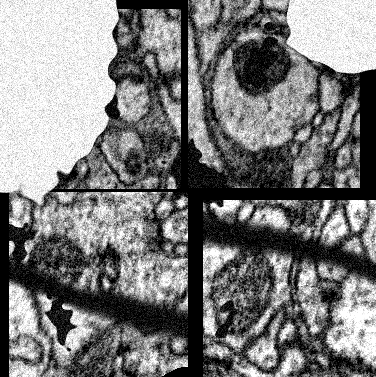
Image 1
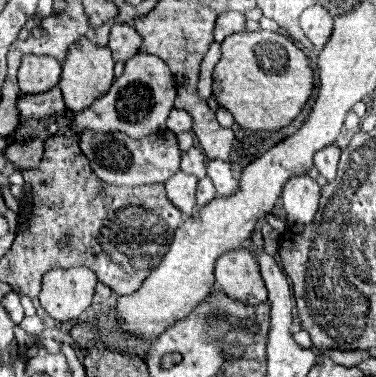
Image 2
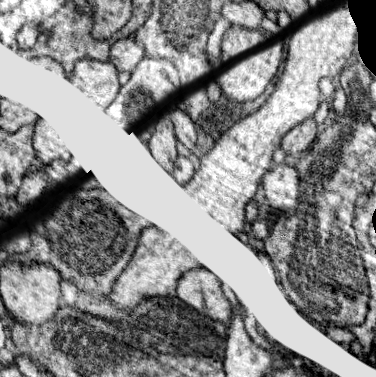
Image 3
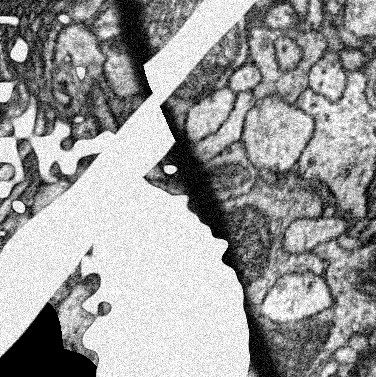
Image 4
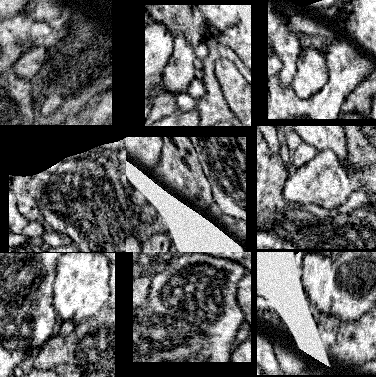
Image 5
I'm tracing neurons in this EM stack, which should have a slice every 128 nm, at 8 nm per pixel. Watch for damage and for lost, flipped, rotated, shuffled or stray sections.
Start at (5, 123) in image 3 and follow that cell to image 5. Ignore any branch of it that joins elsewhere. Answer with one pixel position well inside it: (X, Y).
(311, 77)

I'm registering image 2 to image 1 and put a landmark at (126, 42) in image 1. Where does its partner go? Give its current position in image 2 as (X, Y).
(43, 28)

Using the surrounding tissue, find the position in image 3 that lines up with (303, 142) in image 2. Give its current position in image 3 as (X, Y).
(276, 118)

